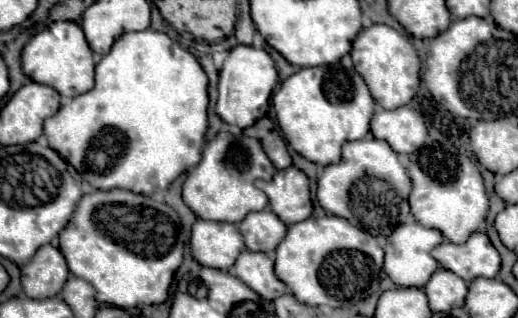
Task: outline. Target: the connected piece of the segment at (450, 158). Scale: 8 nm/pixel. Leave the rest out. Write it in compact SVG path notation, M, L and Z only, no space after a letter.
M423 146L409 156L407 172L413 180L411 214L425 228L437 228L449 242L463 244L485 222L489 200L479 168L453 146Z

